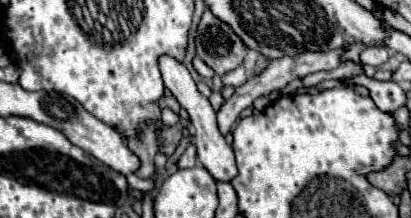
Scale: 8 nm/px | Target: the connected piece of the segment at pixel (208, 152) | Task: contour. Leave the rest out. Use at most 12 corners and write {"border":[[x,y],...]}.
{"border":[[162,57],[166,89],[194,125],[200,163],[216,181],[236,177],[216,111],[188,69]]}

